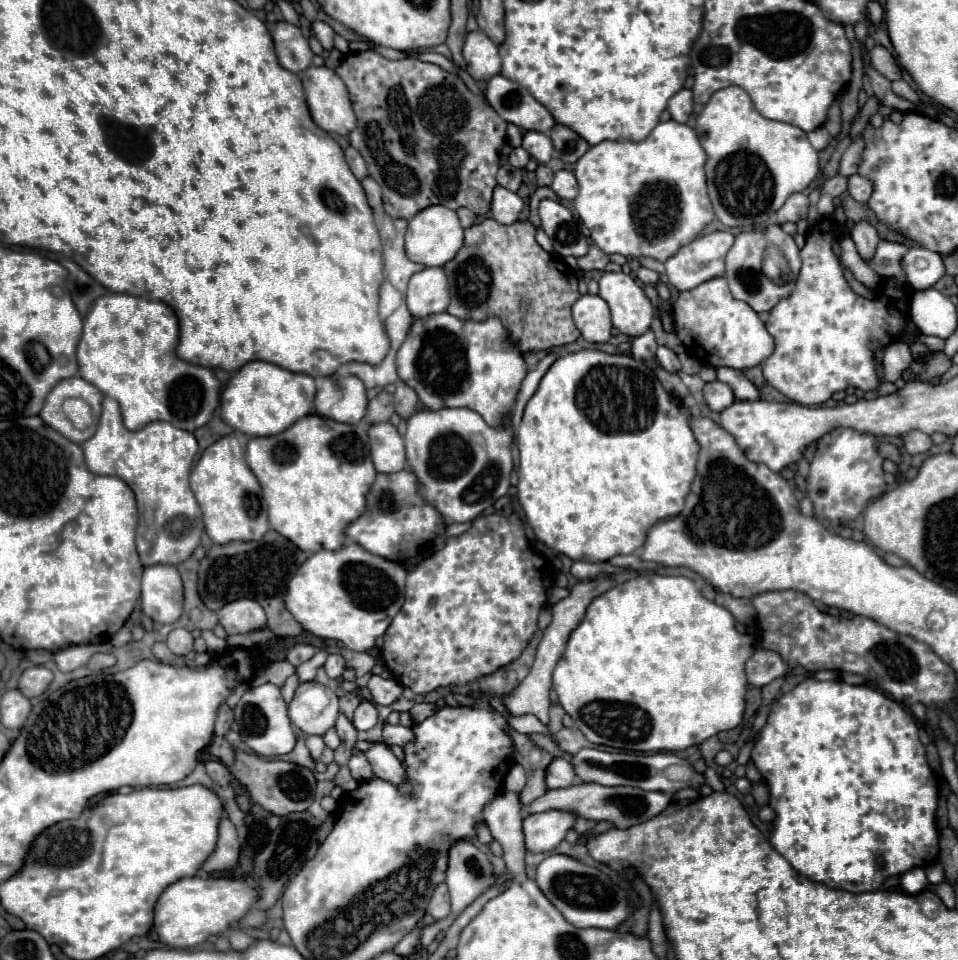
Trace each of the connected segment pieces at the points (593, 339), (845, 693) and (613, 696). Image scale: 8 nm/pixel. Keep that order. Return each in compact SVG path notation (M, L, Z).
M582 295L572 305L574 325L588 343L606 343L612 335L610 311L604 299L598 295Z
M814 679L802 681L800 685L796 685L790 693L786 693L772 705L768 721L760 731L760 737L750 753L750 759L770 789L770 807L776 813L770 843L798 873L804 873L808 879L824 883L834 889L844 889L850 893L878 891L878 887L888 877L902 875L912 867L928 867L938 859L939 830L936 822L938 781L926 761L926 751L924 751L924 745L918 741L918 727L916 727L910 711L906 711L904 705L896 703L882 691L876 691L876 689L870 689L864 685L854 687L854 685L848 685L842 681L840 683L814 681Z
M638 575L634 579L628 579L610 591L602 593L592 601L588 607L582 623L570 633L566 651L562 659L558 661L554 669L554 691L558 693L560 705L564 711L574 719L576 727L584 733L584 737L594 745L608 745L616 749L626 749L634 753L656 753L656 751L684 751L688 747L700 745L708 737L734 729L742 721L744 713L744 695L746 695L746 675L744 675L744 663L752 657L756 651L754 639L750 635L740 635L734 627L734 617L724 607L716 605L714 601L708 601L700 595L694 581L682 575Z

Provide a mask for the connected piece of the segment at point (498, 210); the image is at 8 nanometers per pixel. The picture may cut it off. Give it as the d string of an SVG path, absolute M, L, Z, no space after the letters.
M500 185L494 189L492 217L494 217L498 223L502 223L502 225L516 223L522 207L524 207L524 203L522 203L522 199L520 199L516 193L512 193L512 191L508 191L508 189L500 187Z

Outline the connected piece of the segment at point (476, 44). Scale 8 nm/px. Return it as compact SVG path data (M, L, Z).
M470 31L466 35L462 53L466 61L466 71L470 73L472 79L488 81L488 77L500 73L498 47L482 31Z

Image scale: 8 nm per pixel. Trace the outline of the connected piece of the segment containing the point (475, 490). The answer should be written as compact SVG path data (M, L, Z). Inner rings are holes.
M422 409L408 419L408 431L404 435L408 469L416 475L418 493L426 503L438 509L446 525L474 521L478 515L482 515L500 497L508 493L512 473L510 443L512 443L512 425L492 429L472 409L440 409L436 413L428 413L428 409Z

